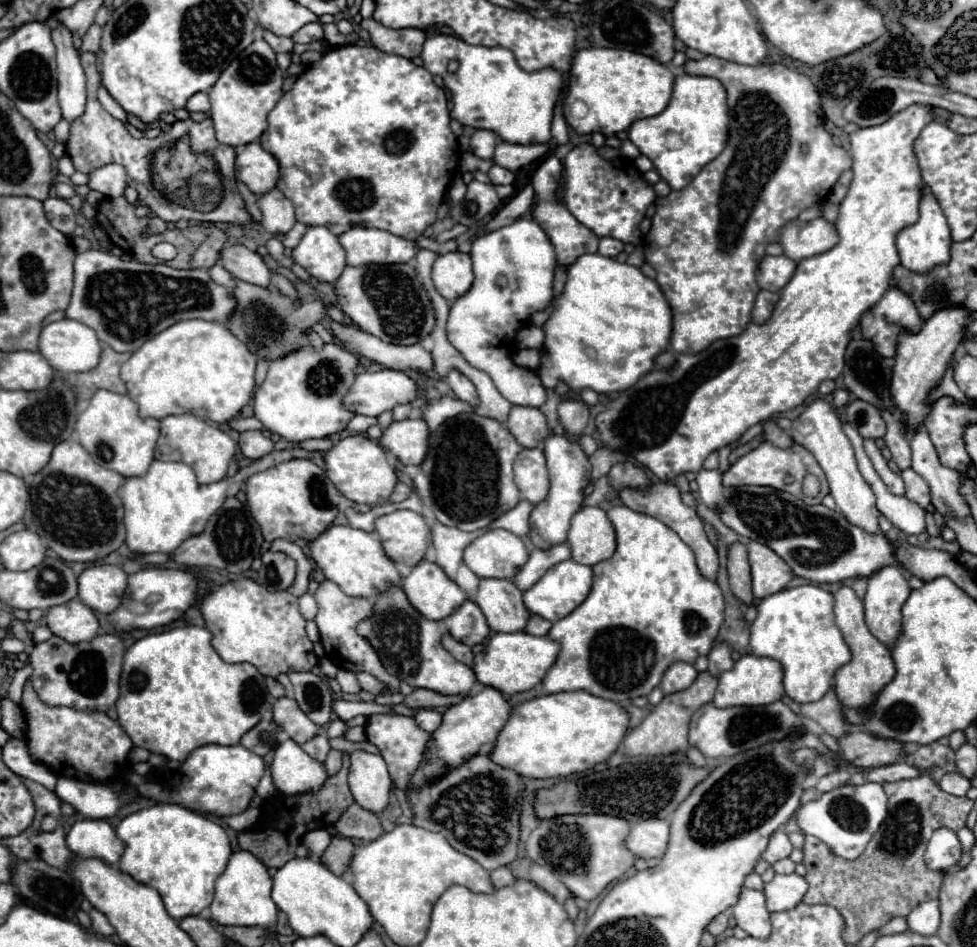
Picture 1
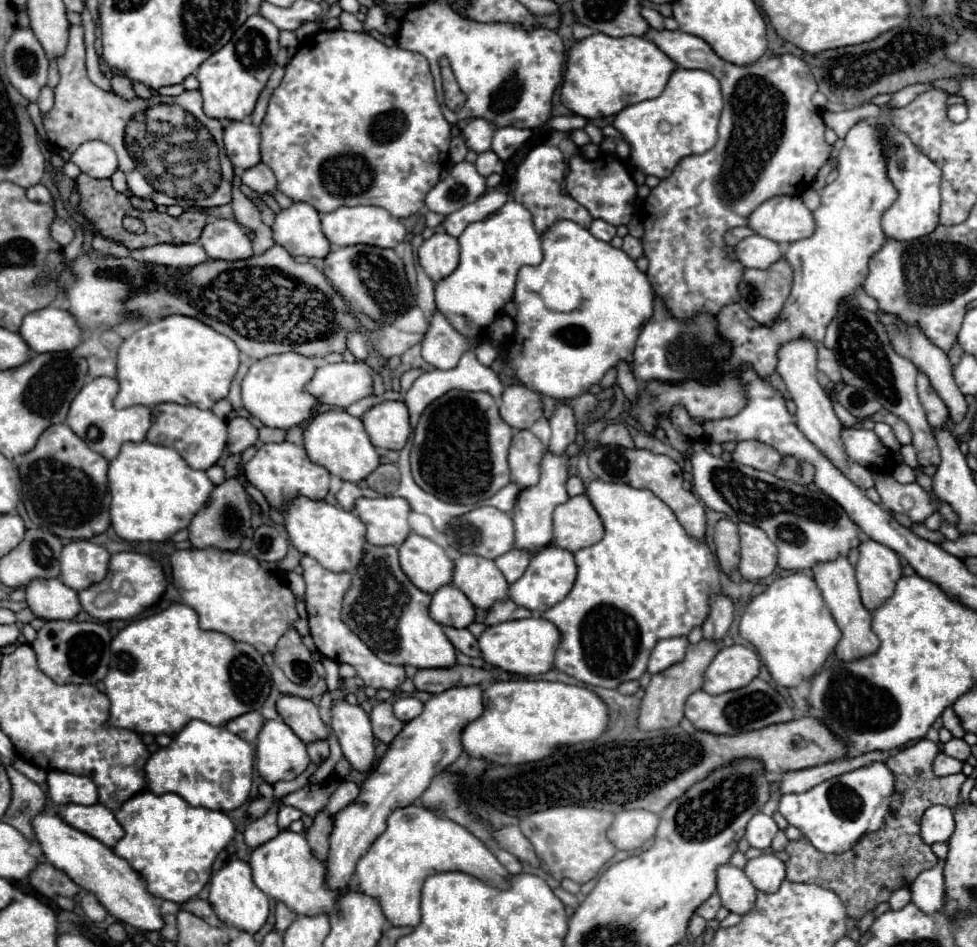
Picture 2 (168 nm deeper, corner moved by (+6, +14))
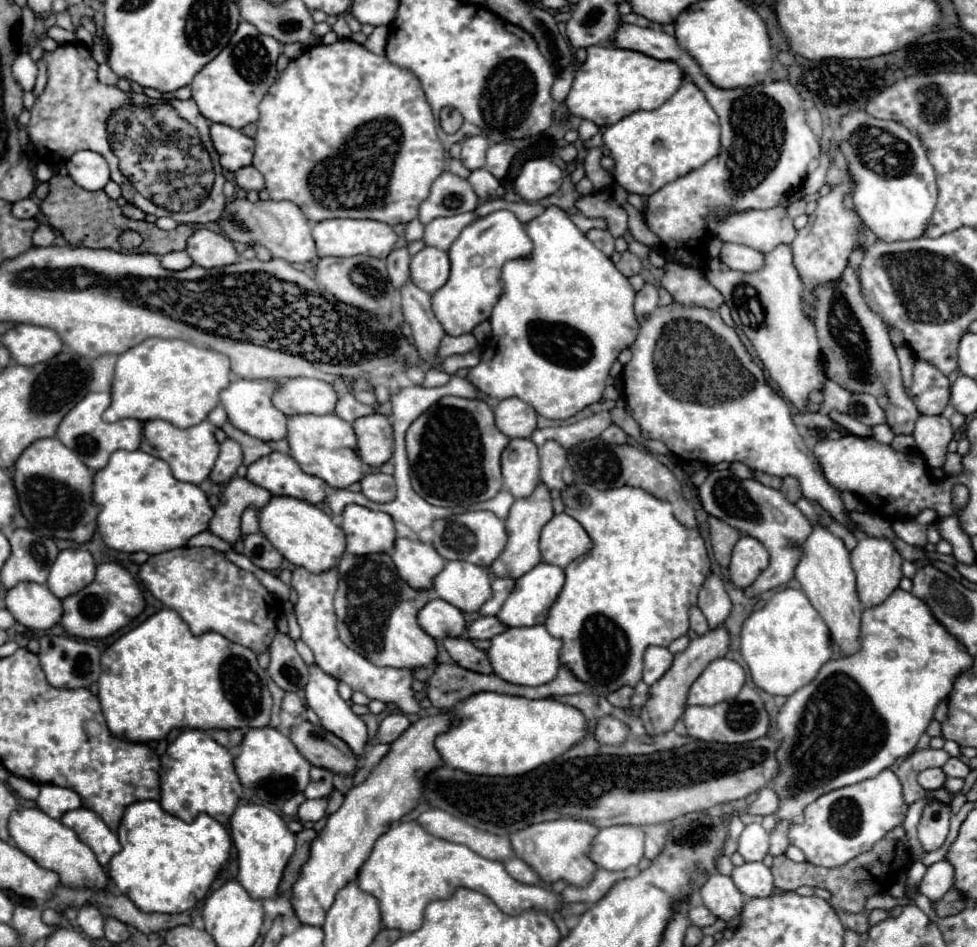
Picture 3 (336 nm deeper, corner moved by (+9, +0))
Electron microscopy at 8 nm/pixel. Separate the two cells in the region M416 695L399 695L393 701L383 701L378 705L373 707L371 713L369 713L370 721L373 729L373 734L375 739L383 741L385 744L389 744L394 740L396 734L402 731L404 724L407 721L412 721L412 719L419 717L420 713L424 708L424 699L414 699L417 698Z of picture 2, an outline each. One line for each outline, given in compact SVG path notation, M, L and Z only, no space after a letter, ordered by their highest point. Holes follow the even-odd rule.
M399 695L394 699L393 711L396 718L403 721L404 724L407 721L412 721L412 719L419 717L420 713L424 708L424 699L414 699L417 698L416 695Z
M383 701L369 713L375 739L389 744L404 728L404 722L395 717L392 701Z

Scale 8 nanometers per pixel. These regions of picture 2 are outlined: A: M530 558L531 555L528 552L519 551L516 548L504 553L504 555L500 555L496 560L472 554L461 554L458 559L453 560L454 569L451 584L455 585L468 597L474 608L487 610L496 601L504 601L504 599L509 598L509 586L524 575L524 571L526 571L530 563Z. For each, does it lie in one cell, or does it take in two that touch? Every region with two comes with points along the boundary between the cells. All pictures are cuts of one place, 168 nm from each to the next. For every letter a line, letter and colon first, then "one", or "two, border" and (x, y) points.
A: two, border (495, 560), (495, 566), (508, 586)

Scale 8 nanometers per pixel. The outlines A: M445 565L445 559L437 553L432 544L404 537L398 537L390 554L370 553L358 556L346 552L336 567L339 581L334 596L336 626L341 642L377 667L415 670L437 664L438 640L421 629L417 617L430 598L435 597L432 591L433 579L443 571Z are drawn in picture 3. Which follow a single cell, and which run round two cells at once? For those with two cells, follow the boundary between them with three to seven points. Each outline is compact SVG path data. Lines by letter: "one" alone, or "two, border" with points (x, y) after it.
A: two, border (390, 554), (389, 556), (397, 573), (412, 588), (431, 590)

